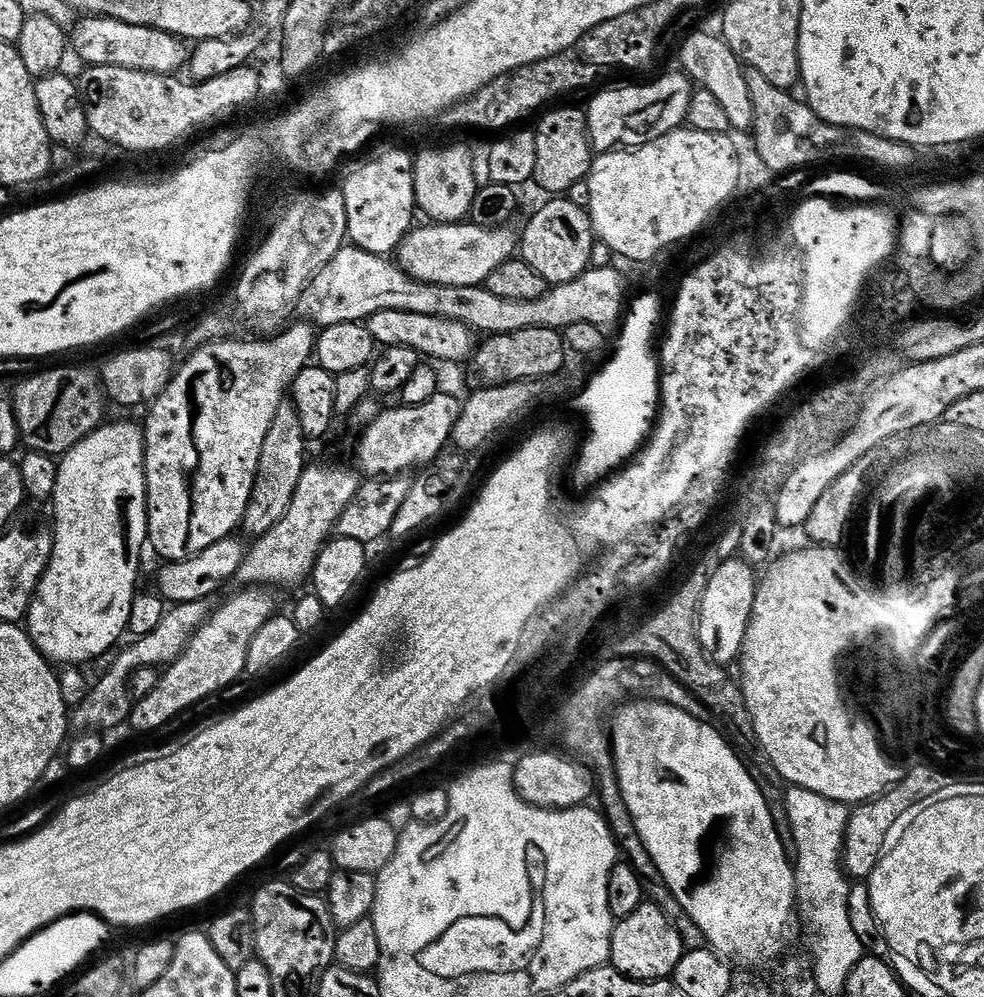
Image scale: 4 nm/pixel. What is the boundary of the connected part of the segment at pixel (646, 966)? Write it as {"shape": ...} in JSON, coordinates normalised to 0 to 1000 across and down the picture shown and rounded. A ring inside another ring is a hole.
{"shape":[[[655,905],[634,922],[627,922],[622,933],[621,970],[642,983],[678,983],[695,960],[697,948],[683,923],[667,907]]]}

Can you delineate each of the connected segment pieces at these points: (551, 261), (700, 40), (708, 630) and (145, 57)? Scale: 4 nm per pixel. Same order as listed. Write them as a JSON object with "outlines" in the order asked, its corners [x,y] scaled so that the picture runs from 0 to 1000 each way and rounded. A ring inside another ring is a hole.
{"outlines":[[[[561,199],[558,205],[553,205],[549,210],[546,211],[545,214],[542,215],[541,218],[537,221],[537,226],[534,227],[533,233],[530,229],[530,236],[526,241],[526,253],[530,260],[540,267],[543,271],[547,271],[547,275],[551,275],[551,279],[557,282],[558,286],[564,287],[567,285],[574,285],[575,283],[579,283],[583,279],[587,279],[591,276],[591,274],[597,273],[602,260],[600,259],[600,251],[602,250],[602,246],[604,244],[604,234],[602,232],[602,219],[598,216],[597,212],[592,209],[588,209],[583,203],[579,203],[576,199]]],[[[707,32],[691,48],[691,60],[694,71],[700,80],[710,87],[722,90],[726,98],[738,109],[738,118],[742,118],[747,131],[756,132],[766,124],[766,102],[756,77],[757,65],[746,54],[746,50],[736,41],[735,35],[724,32]]],[[[755,560],[737,563],[730,568],[730,574],[722,582],[720,591],[711,602],[709,613],[711,646],[714,653],[729,667],[740,666],[743,662],[745,665],[756,652],[756,644],[760,640],[762,627],[766,622],[766,611],[770,601],[770,593],[768,594],[770,578],[764,574],[767,574],[765,567]]],[[[95,16],[82,20],[85,21],[77,29],[72,29],[71,48],[86,60],[86,65],[116,66],[173,75],[182,73],[191,63],[192,45],[171,32],[148,26],[132,26],[132,22],[120,22],[110,16]]]]}

